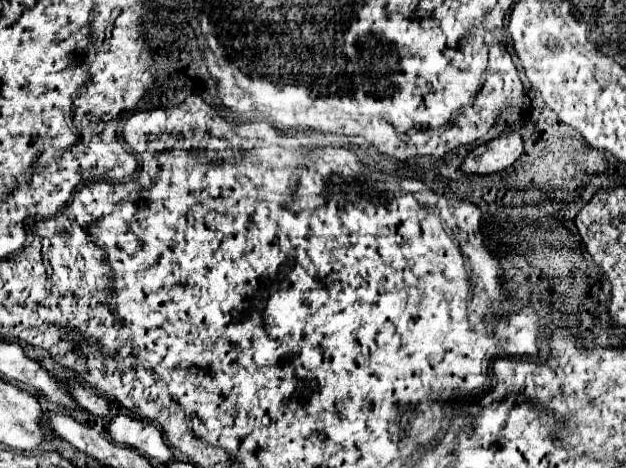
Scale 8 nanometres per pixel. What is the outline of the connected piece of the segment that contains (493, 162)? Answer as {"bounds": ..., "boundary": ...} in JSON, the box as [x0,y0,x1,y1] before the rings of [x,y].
{"bounds":[461,135,523,175],"boundary":[[[515,135],[499,137],[471,151],[469,157],[461,165],[461,171],[467,175],[469,173],[475,173],[475,175],[497,173],[511,167],[519,159],[521,153],[523,153],[521,137],[515,137]]]}

